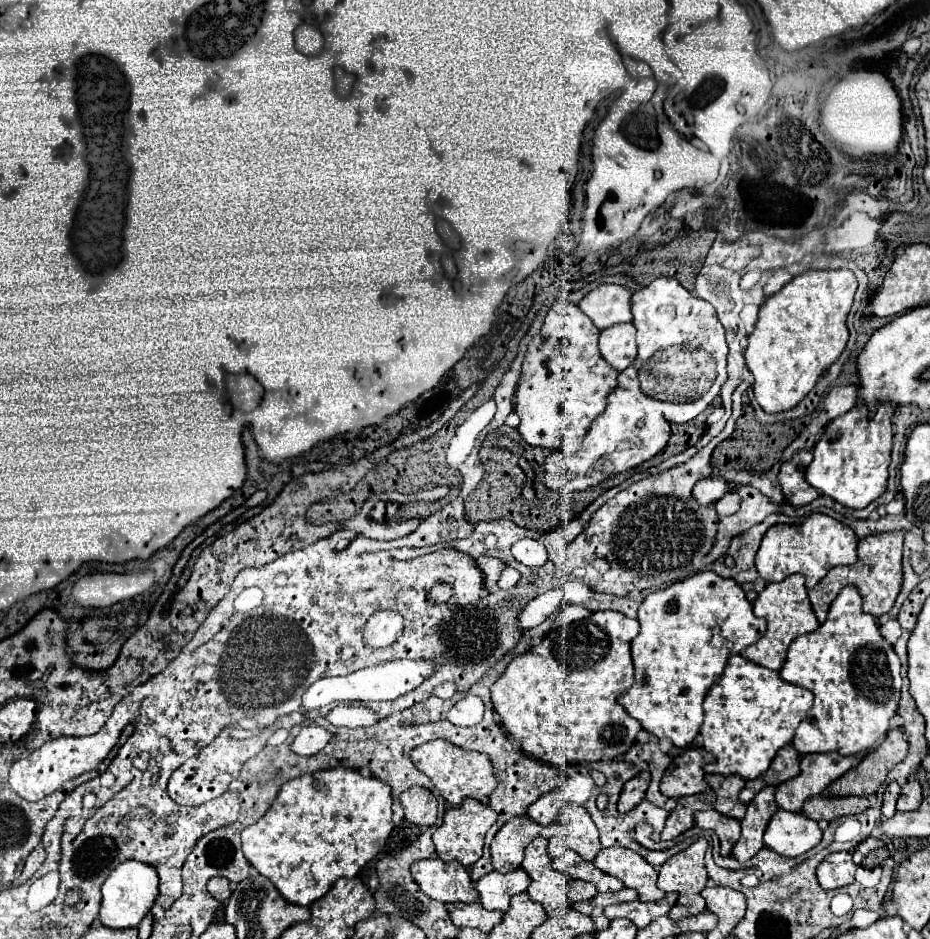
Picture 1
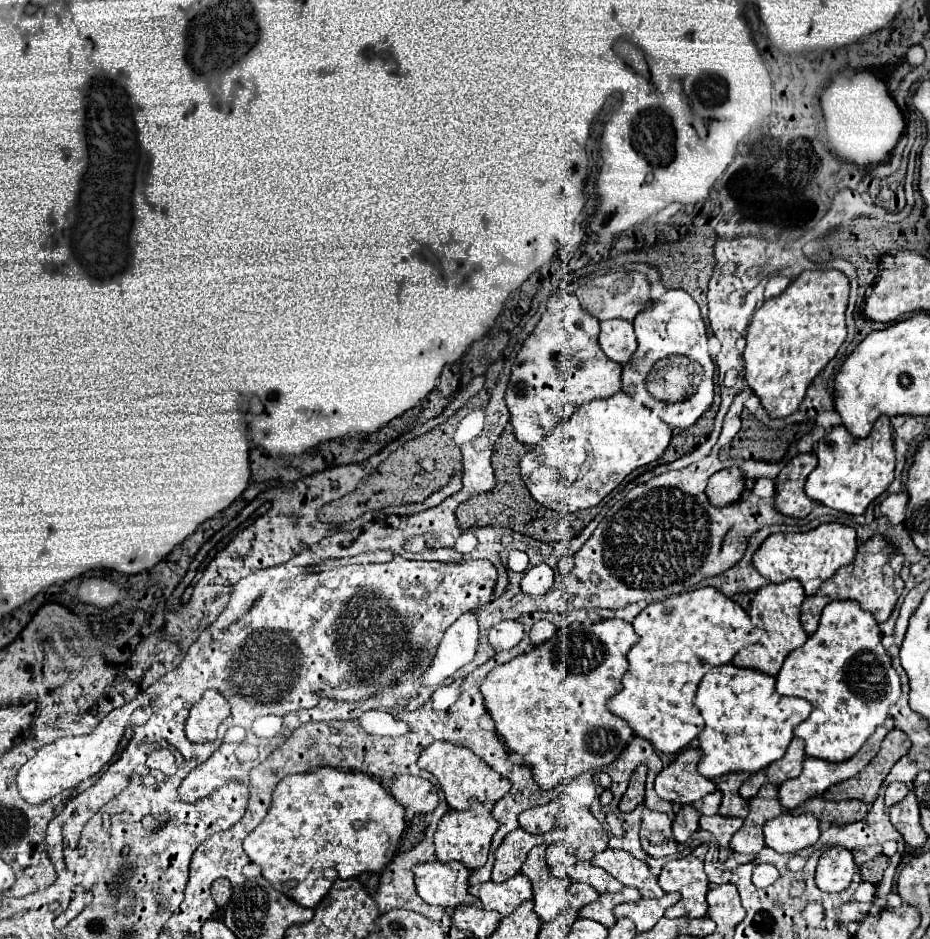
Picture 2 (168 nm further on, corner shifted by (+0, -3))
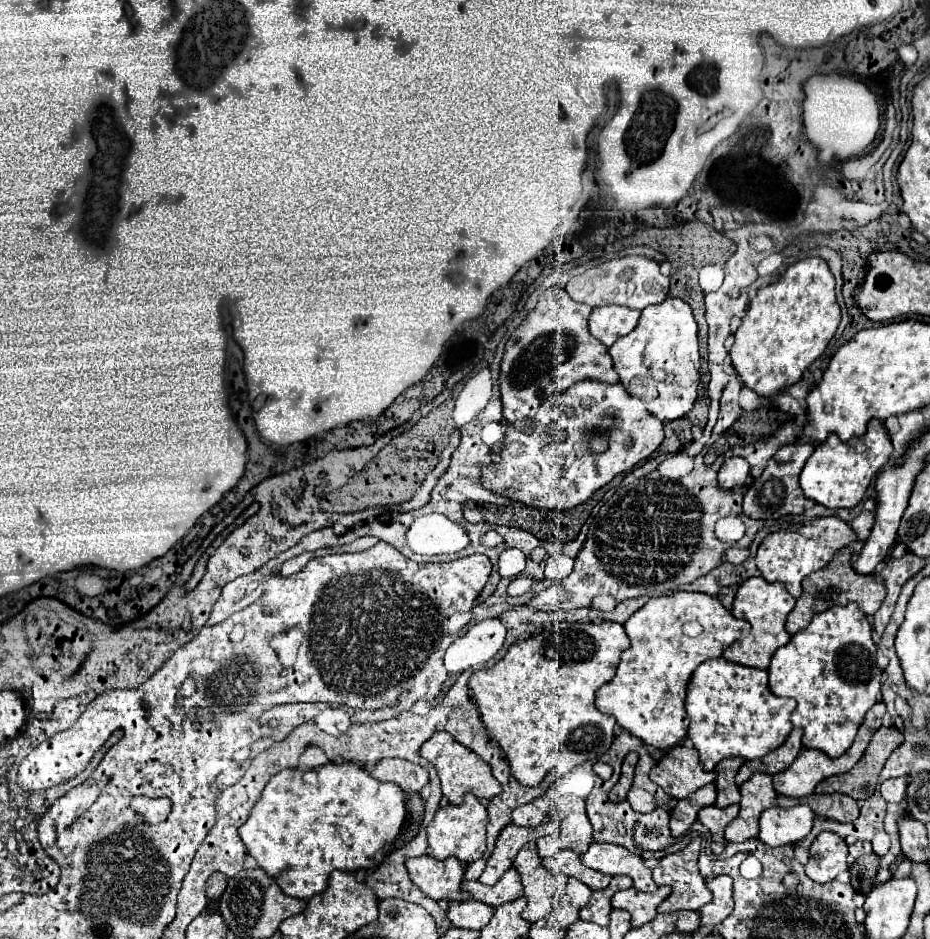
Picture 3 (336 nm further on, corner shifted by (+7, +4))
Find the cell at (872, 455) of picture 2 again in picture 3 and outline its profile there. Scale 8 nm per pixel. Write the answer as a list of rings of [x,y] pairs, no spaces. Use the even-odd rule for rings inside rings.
[[[871,419],[867,433],[859,439],[851,439],[843,443],[837,435],[829,435],[829,439],[815,447],[815,453],[809,457],[801,471],[801,489],[807,499],[821,503],[829,509],[837,507],[855,507],[863,495],[871,479],[887,465],[893,445],[885,431],[885,425],[879,419]]]

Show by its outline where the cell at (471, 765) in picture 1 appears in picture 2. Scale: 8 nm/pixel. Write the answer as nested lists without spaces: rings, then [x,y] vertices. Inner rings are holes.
[[[434,742],[428,748],[424,748],[420,758],[418,758],[418,766],[436,776],[436,780],[440,782],[442,792],[448,800],[448,806],[454,810],[466,810],[470,806],[472,798],[476,798],[480,802],[492,802],[494,804],[510,790],[508,778],[494,772],[472,750],[468,750],[464,746],[450,744],[450,742]]]

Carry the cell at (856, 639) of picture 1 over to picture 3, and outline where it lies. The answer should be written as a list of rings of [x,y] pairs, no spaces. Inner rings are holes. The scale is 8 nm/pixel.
[[[847,603],[845,607],[835,605],[825,613],[815,615],[807,629],[793,635],[791,641],[773,655],[769,665],[769,689],[779,697],[797,701],[797,707],[791,713],[791,723],[793,727],[803,729],[803,745],[809,749],[819,749],[829,757],[841,757],[851,747],[865,713],[877,701],[881,681],[883,671],[877,667],[873,627],[857,603]]]

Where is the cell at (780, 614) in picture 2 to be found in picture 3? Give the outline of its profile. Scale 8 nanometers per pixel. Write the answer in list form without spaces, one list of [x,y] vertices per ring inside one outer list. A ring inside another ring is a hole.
[[[749,577],[747,581],[741,583],[741,587],[735,593],[733,601],[733,615],[737,619],[745,619],[751,623],[751,631],[743,635],[743,639],[731,643],[725,651],[723,657],[727,661],[747,665],[747,667],[757,667],[757,669],[767,669],[771,663],[773,653],[787,645],[791,635],[785,631],[785,619],[795,607],[795,599],[787,593],[787,589],[781,583],[767,583],[763,577]]]

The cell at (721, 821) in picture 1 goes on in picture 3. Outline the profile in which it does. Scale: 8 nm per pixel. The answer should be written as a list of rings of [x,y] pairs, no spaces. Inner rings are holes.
[[[711,805],[711,807],[703,807],[701,811],[699,811],[699,821],[711,831],[711,835],[713,835],[713,845],[711,845],[711,849],[713,849],[713,853],[715,855],[719,855],[723,849],[725,849],[725,837],[723,837],[723,833],[725,833],[725,827],[737,817],[737,813],[739,813],[739,805],[729,805],[729,807],[725,807],[725,809],[719,809],[719,807],[715,807],[715,805]]]

